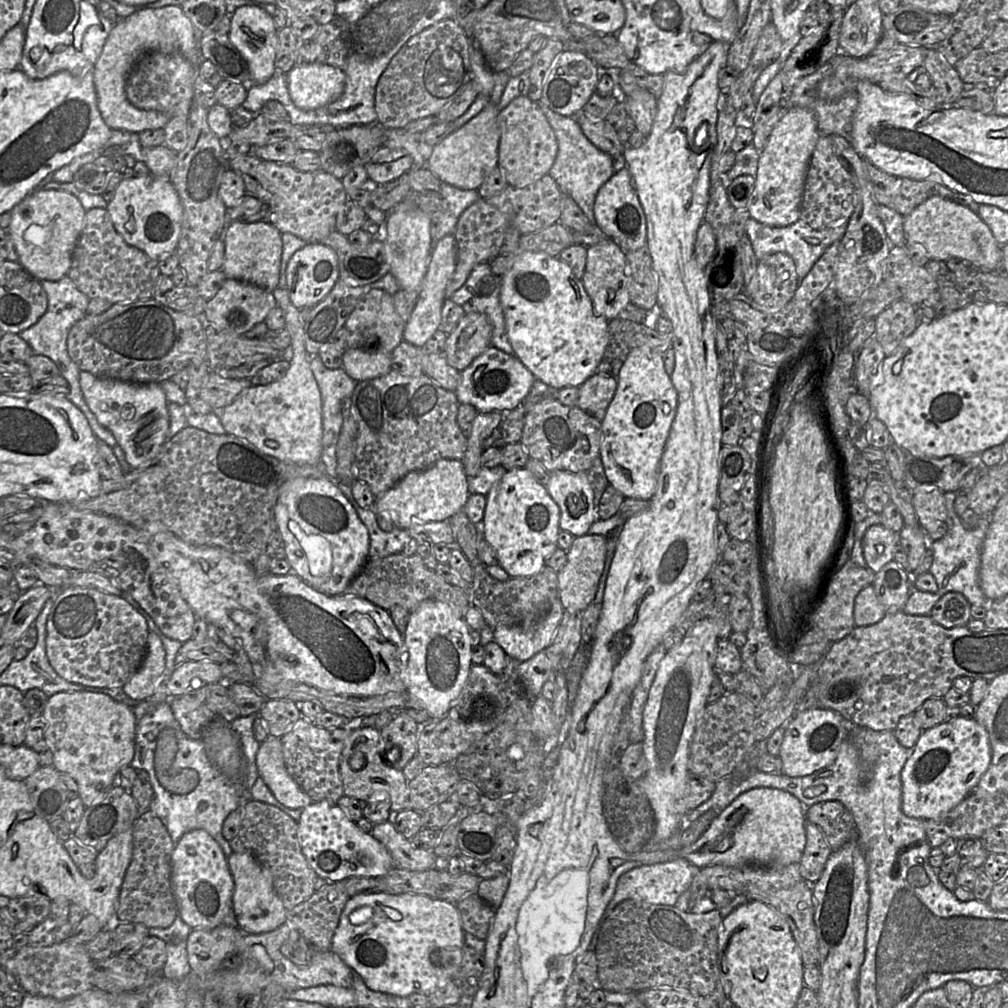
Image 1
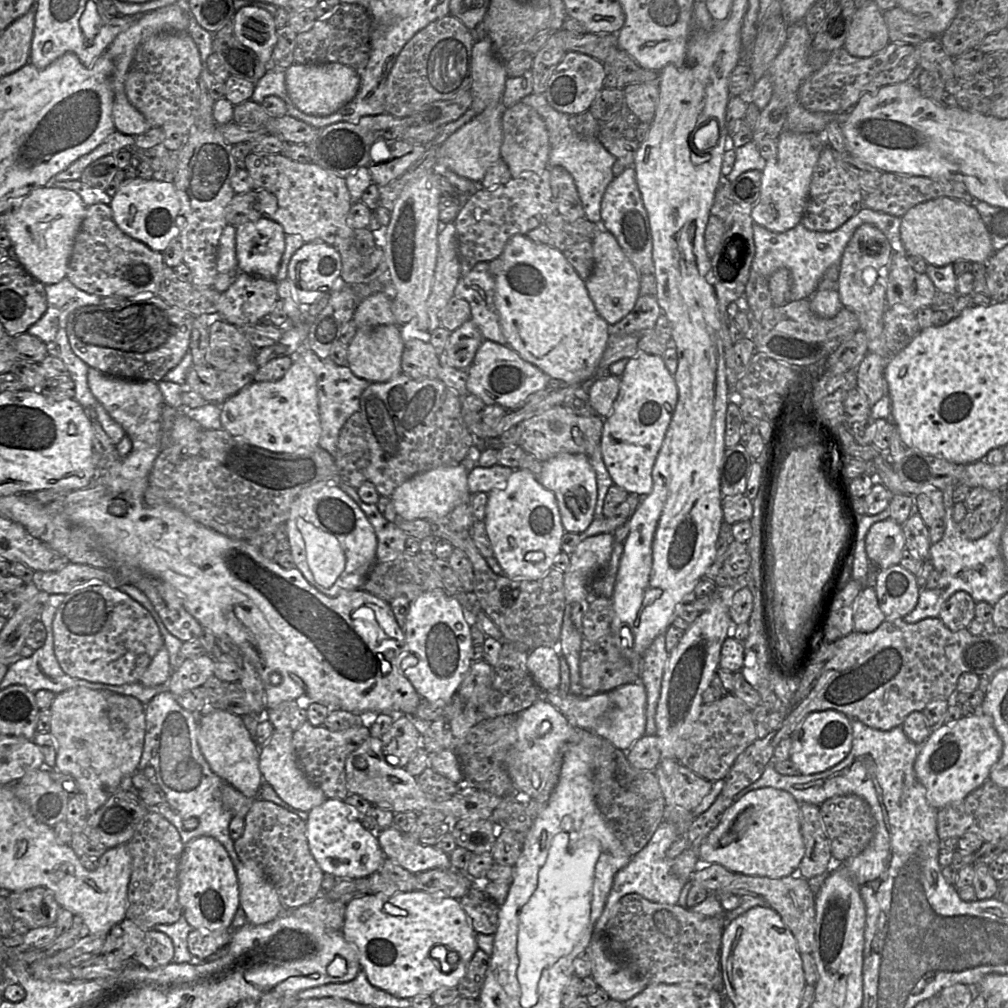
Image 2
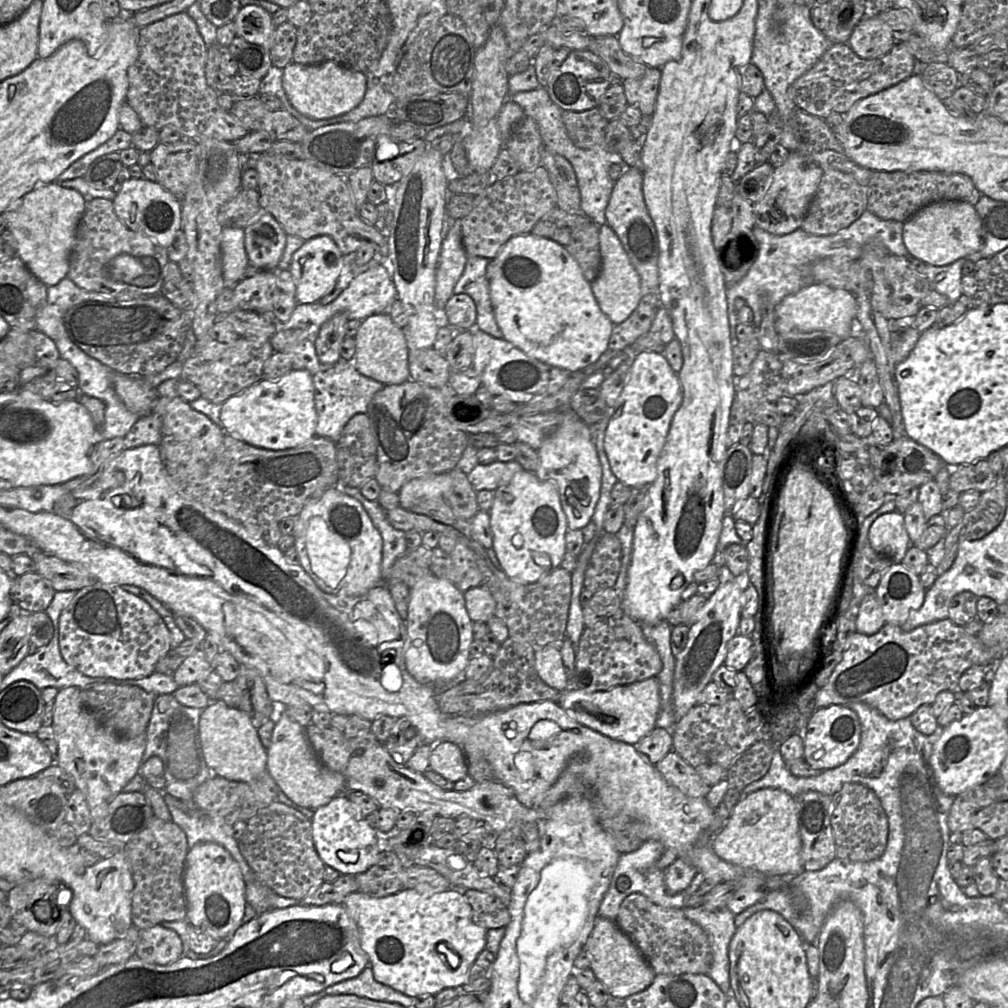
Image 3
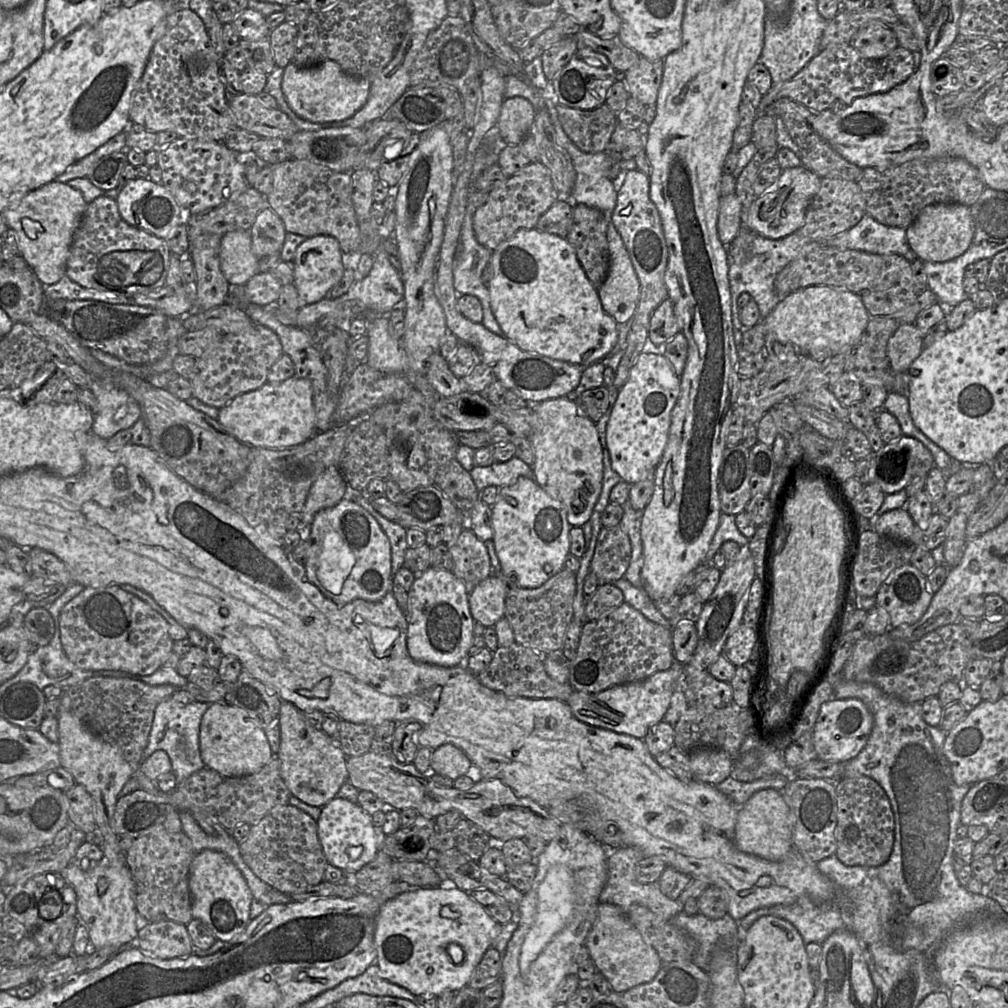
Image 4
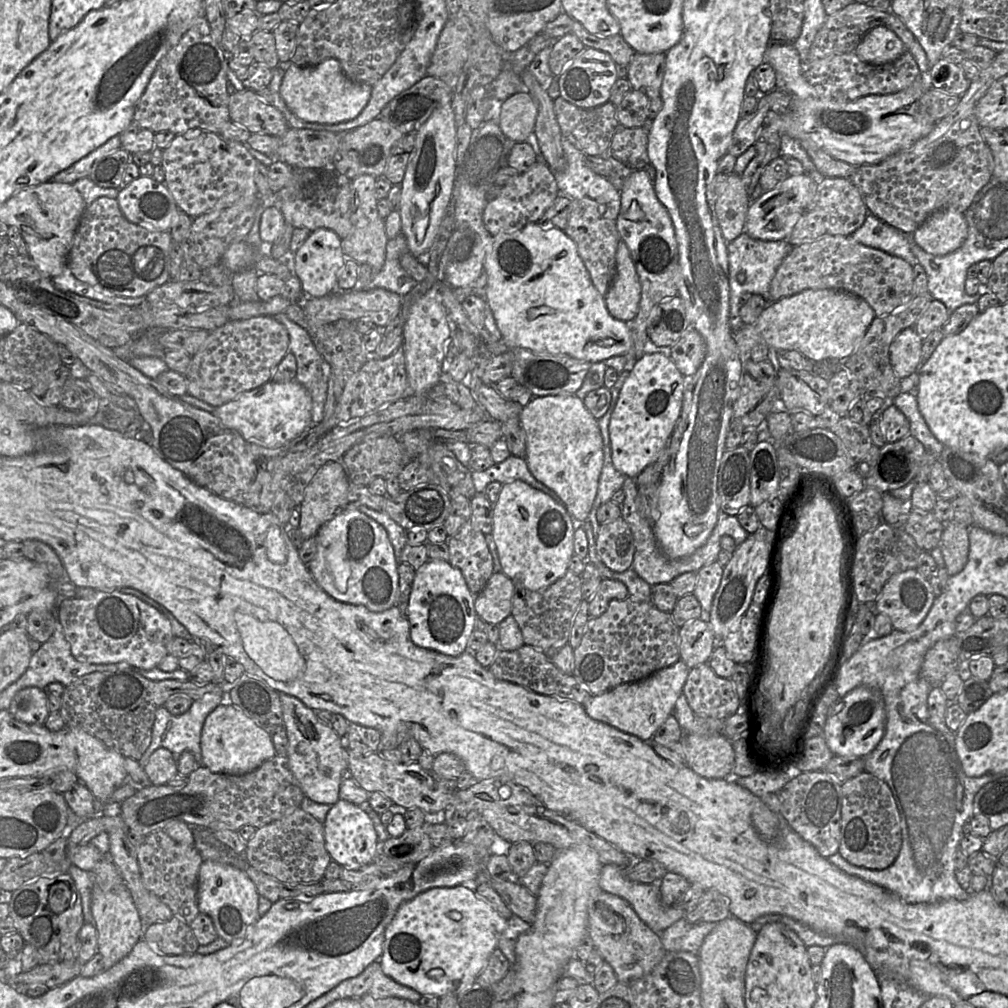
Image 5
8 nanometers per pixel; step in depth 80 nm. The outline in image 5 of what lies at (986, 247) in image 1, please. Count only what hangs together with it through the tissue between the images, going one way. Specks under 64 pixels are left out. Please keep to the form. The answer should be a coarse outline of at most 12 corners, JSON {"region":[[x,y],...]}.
{"region":[[933,212],[911,235],[943,256],[962,246],[964,213]]}

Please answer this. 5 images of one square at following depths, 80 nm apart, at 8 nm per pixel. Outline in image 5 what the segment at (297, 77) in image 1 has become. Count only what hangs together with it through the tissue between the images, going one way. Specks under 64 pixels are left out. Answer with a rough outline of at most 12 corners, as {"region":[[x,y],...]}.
{"region":[[335,58],[291,64],[280,86],[298,118],[354,119],[372,86]]}

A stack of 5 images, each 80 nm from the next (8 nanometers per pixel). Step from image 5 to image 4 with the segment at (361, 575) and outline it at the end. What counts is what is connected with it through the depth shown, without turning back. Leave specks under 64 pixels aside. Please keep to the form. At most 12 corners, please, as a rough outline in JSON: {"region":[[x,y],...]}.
{"region":[[351,498],[315,515],[304,567],[339,605],[392,589],[389,538]]}

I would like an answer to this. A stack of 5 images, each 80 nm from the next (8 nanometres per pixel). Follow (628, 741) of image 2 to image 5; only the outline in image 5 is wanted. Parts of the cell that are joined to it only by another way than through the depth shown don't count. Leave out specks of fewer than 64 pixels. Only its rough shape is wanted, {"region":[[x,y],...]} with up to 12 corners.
{"region":[[678,660],[592,695],[594,720],[651,741],[689,671]]}

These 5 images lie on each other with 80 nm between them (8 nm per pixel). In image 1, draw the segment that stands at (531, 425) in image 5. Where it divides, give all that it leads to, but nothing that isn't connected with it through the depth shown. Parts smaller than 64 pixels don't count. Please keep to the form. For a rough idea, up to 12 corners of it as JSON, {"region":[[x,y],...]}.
{"region":[[550,472],[545,487],[560,529],[588,534],[596,521],[588,473]]}

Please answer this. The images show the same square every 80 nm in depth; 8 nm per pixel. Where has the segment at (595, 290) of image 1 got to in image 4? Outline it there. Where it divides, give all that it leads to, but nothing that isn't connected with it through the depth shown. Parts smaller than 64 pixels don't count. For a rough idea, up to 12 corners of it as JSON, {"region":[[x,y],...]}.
{"region":[[608,223],[610,254],[598,296],[617,324],[631,320],[640,282],[621,235]]}

